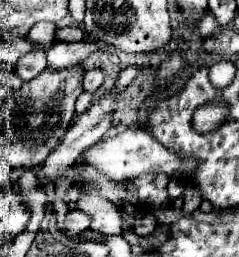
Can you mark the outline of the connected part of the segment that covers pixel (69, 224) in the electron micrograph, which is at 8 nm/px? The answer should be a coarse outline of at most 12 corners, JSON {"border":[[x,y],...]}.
{"border":[[80,210],[66,214],[66,232],[80,234],[90,226]]}

